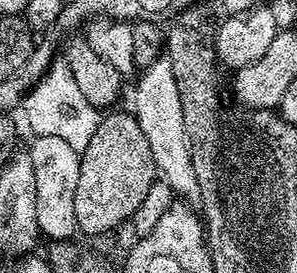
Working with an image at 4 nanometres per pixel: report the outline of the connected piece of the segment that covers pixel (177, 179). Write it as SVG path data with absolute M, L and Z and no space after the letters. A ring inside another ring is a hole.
M161 56L156 62L148 62L138 75L139 83L135 86L135 107L133 113L137 124L141 124L141 132L145 132L145 140L149 140L149 148L153 152L153 164L158 177L169 184L172 195L195 204L199 201L199 185L197 175L193 173L193 156L189 148L189 132L185 132L185 115L182 111L181 95L173 76L173 65L166 56Z

